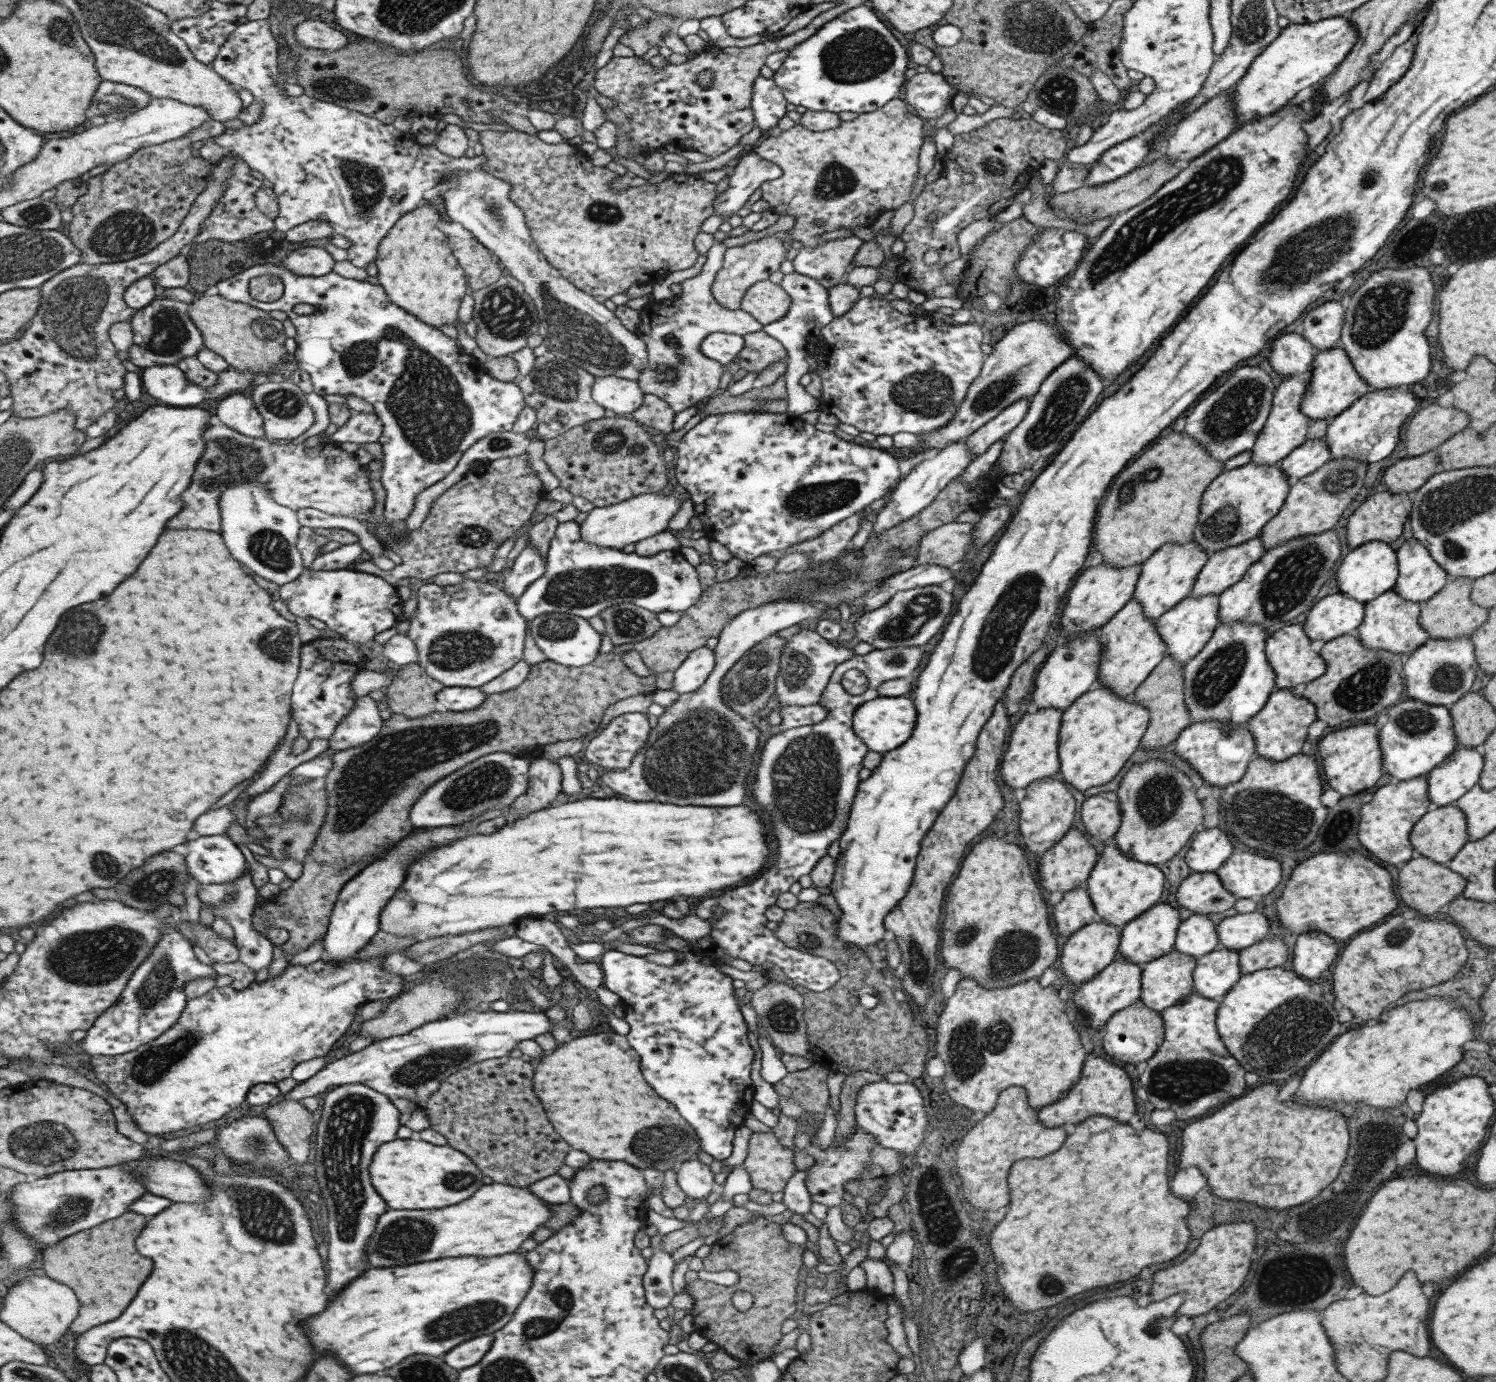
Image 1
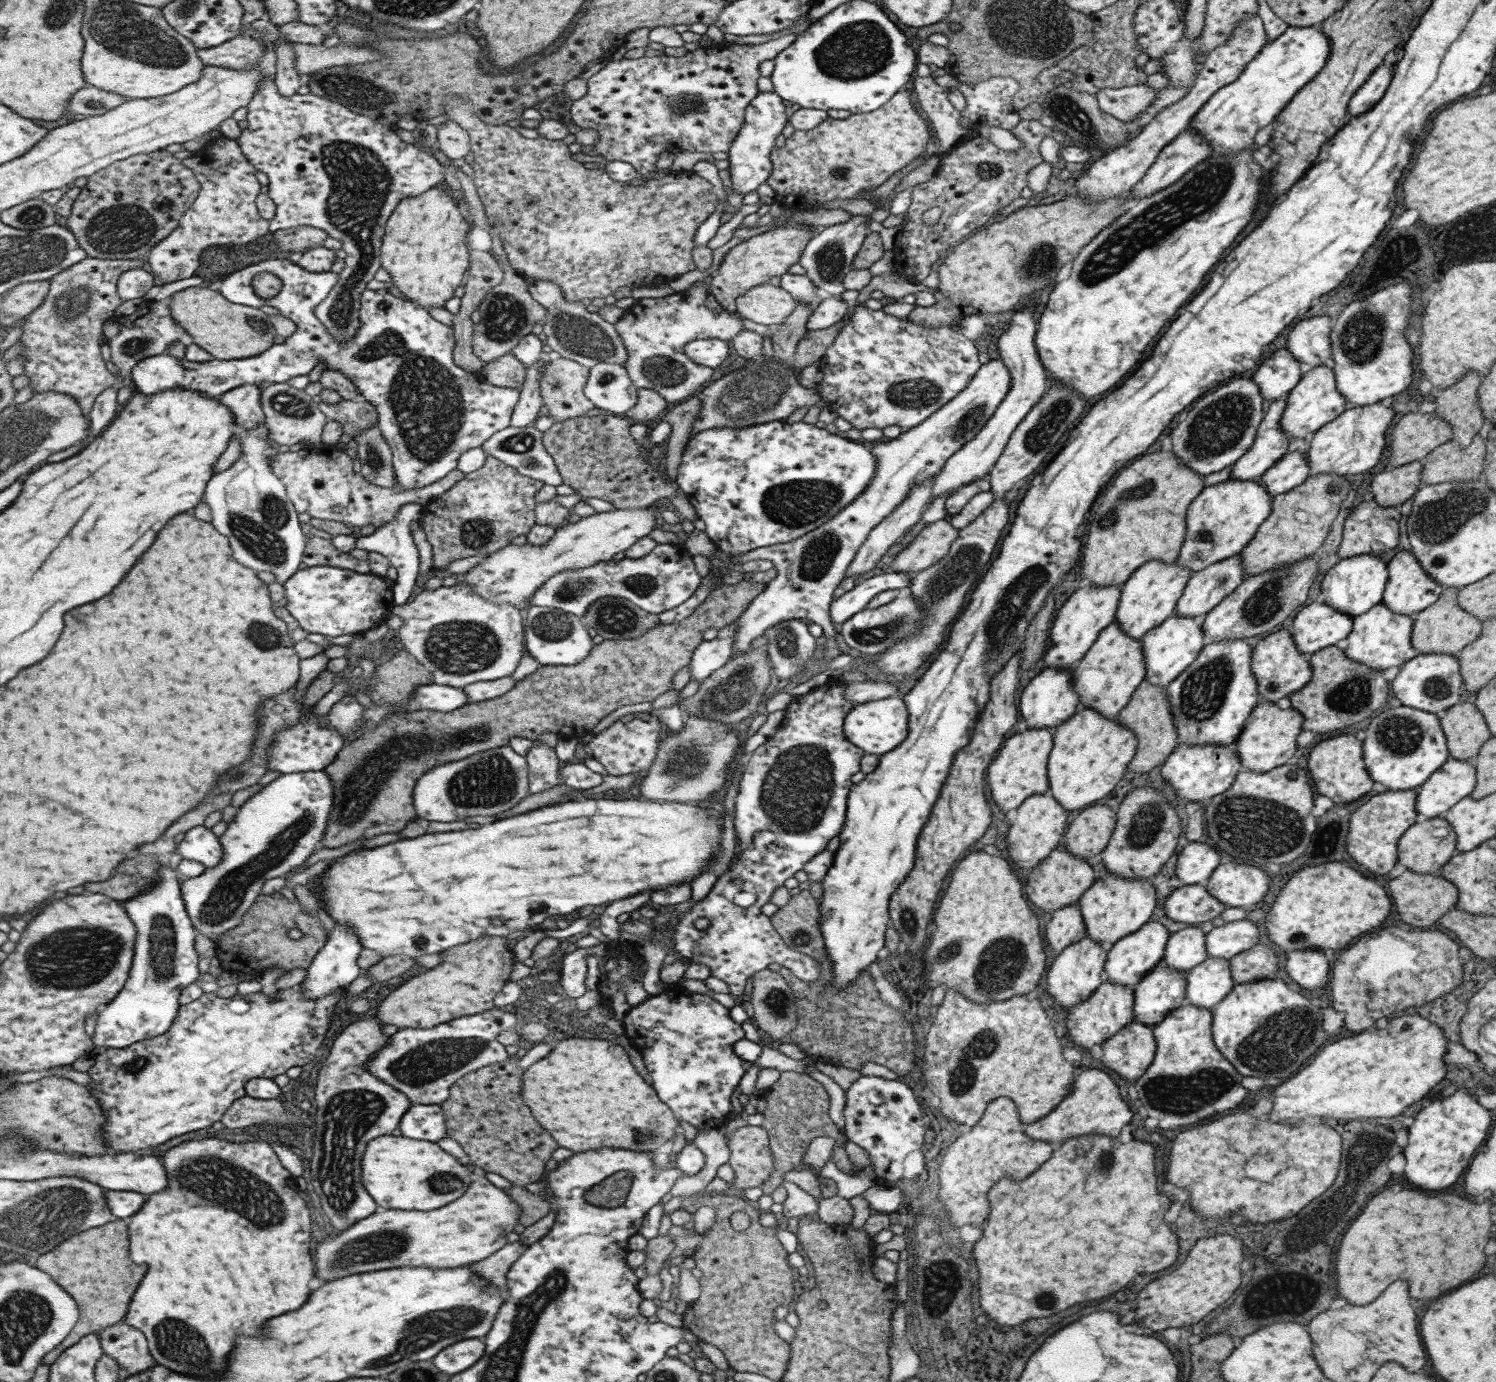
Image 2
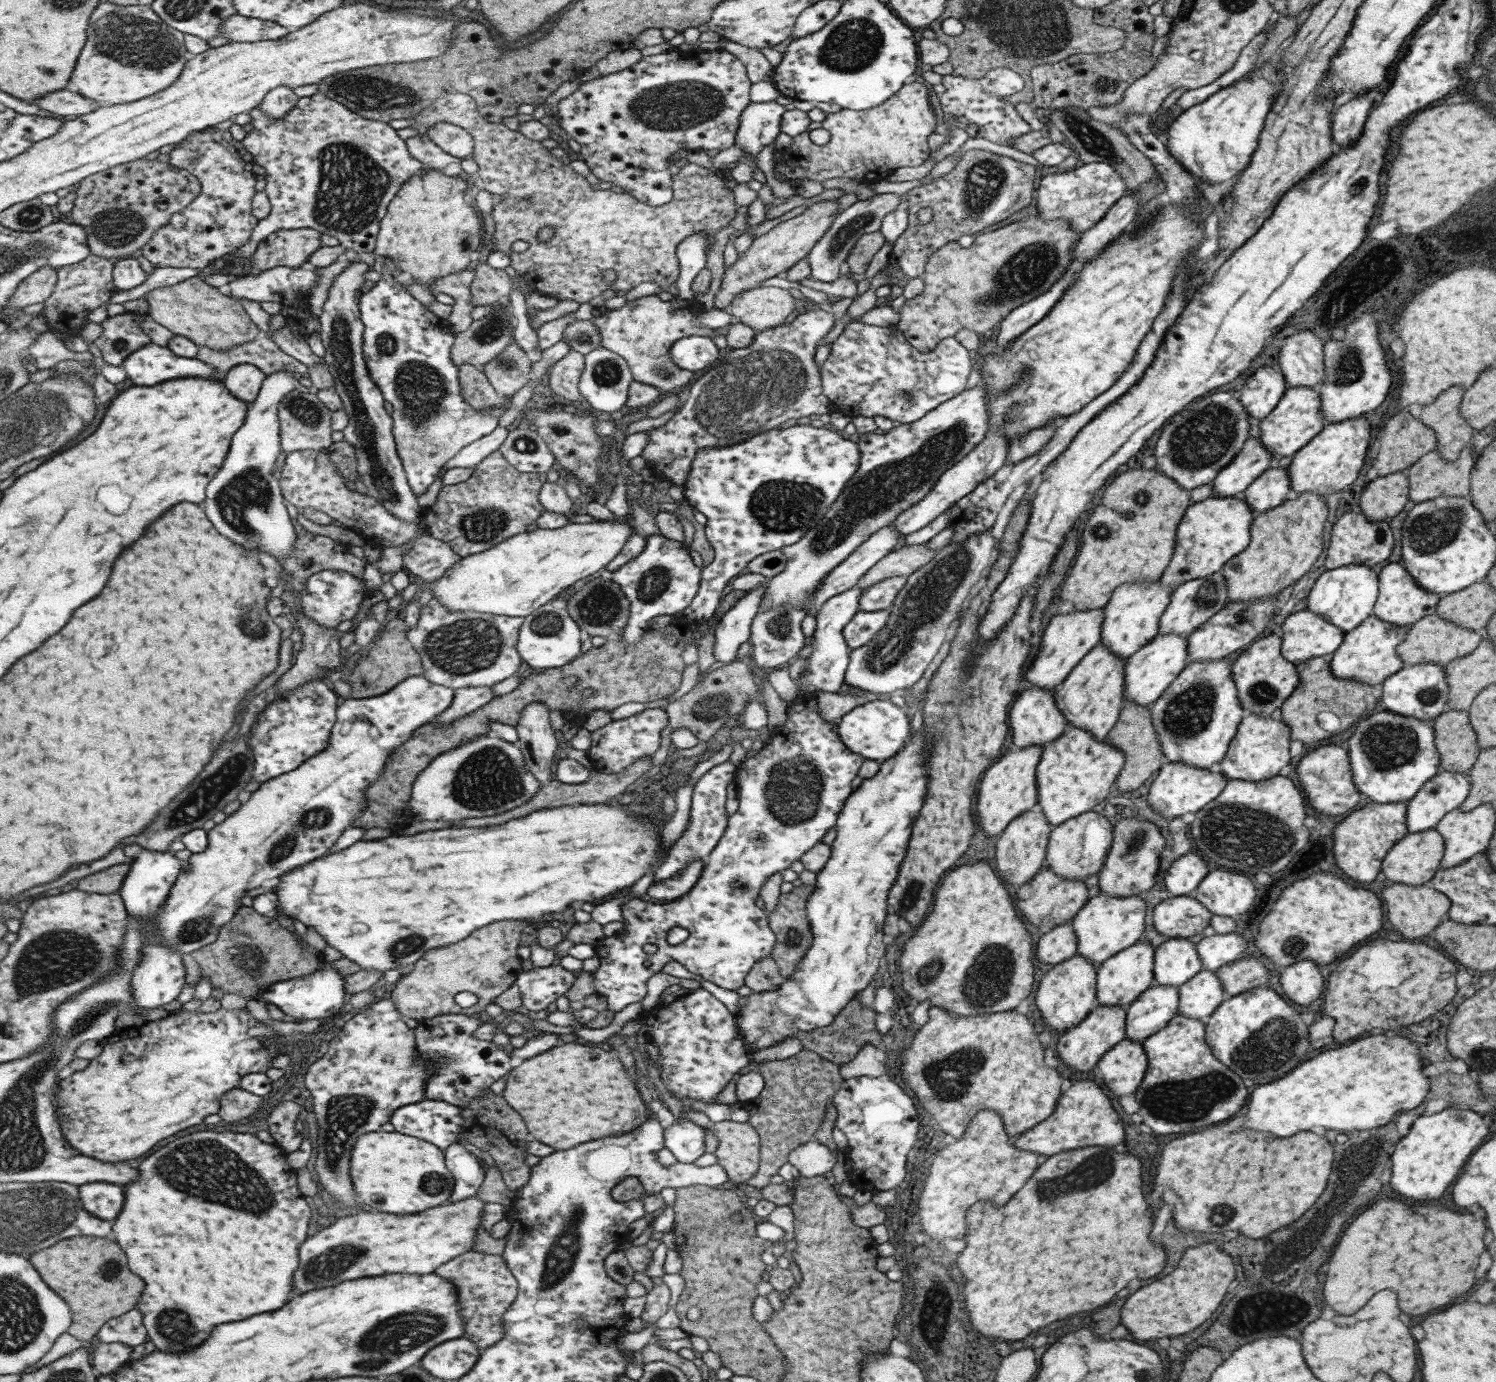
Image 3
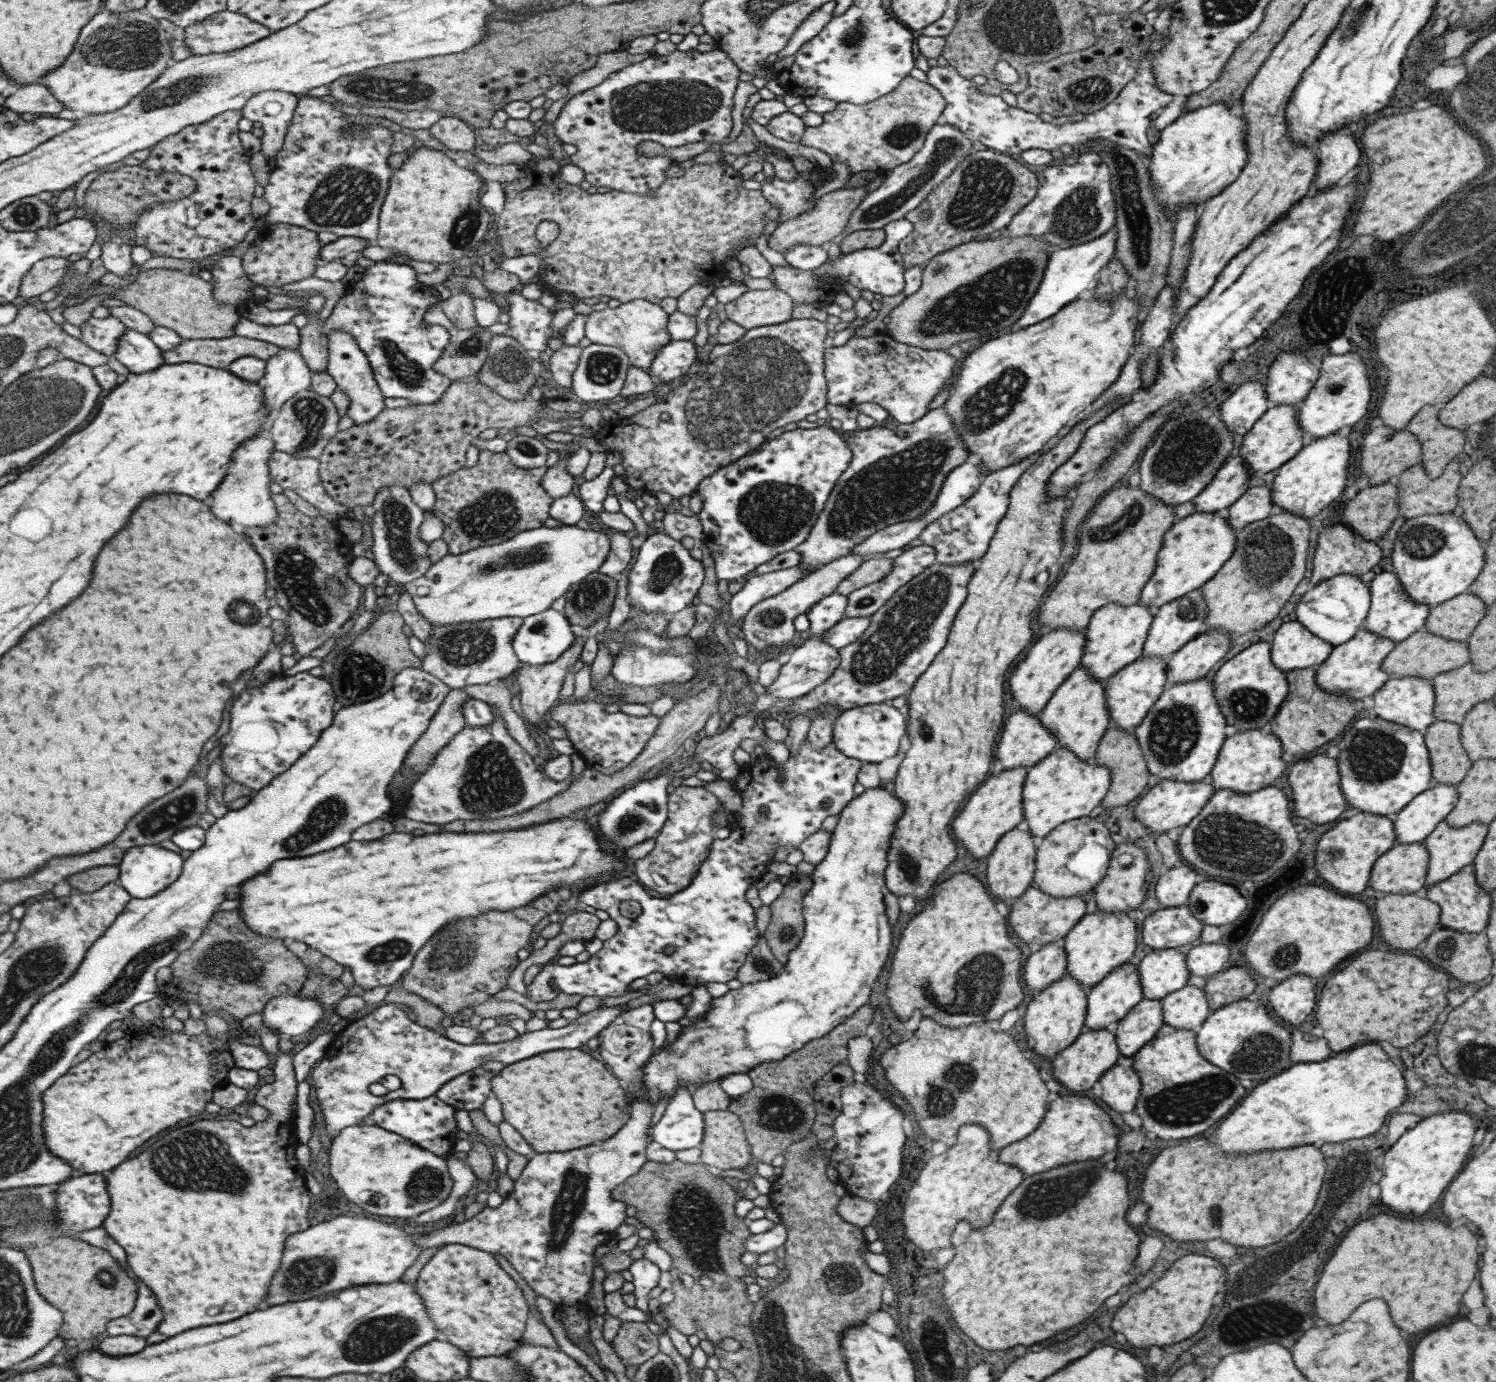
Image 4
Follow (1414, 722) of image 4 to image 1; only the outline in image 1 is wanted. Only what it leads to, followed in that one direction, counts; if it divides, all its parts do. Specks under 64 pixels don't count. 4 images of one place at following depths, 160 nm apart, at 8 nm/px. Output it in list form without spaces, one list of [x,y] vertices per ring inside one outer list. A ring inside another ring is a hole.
[[[1471,635],[1453,637],[1449,641],[1428,639],[1405,656],[1402,666],[1404,698],[1448,708],[1471,688],[1477,668]]]

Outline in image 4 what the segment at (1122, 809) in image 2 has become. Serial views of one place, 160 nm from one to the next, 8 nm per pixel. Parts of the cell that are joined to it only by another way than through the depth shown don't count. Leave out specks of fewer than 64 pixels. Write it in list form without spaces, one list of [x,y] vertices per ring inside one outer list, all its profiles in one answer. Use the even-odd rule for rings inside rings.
[[[1120,842],[1115,845],[1112,857],[1110,858],[1110,865],[1107,867],[1105,876],[1094,886],[1093,894],[1095,904],[1098,910],[1103,912],[1125,912],[1136,909],[1146,895],[1146,890],[1152,886],[1151,876],[1148,861],[1144,850],[1140,846],[1132,842]],[[1119,853],[1131,854],[1134,858],[1132,865],[1120,866],[1117,863],[1117,854]]]

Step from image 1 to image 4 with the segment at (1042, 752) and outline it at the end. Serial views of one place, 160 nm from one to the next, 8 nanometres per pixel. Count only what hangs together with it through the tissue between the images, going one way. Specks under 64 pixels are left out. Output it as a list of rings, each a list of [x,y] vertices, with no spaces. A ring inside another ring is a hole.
[[[1022,766],[1002,770],[997,776],[989,776],[969,795],[967,802],[952,820],[952,837],[959,840],[959,845],[962,845],[971,856],[985,858],[999,838],[1013,827],[1022,825],[1021,793],[1026,772],[1026,766]]]

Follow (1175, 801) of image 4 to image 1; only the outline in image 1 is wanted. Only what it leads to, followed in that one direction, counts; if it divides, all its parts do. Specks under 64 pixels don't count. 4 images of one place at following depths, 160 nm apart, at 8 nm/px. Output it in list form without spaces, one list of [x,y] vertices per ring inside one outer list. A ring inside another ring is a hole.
[[[1216,720],[1193,722],[1181,730],[1174,741],[1177,758],[1187,762],[1203,782],[1217,786],[1218,789],[1239,781],[1245,774],[1248,762],[1256,756],[1255,743],[1245,722],[1232,728],[1223,726]]]

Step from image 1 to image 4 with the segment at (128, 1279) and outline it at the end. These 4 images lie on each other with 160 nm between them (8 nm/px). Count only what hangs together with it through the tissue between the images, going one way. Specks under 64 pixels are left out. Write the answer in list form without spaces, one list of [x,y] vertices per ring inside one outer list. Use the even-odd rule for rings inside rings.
[[[71,1236],[53,1238],[46,1244],[31,1246],[25,1251],[33,1268],[37,1270],[37,1286],[41,1286],[41,1294],[49,1298],[53,1306],[61,1306],[61,1310],[65,1310],[65,1326],[61,1328],[63,1339],[93,1338],[105,1332],[111,1320],[131,1314],[136,1308],[137,1297],[140,1296],[137,1282],[127,1276],[123,1266],[107,1250],[95,1248]],[[77,1268],[81,1272],[77,1272]],[[101,1272],[113,1272],[117,1284],[105,1286],[99,1280]]]

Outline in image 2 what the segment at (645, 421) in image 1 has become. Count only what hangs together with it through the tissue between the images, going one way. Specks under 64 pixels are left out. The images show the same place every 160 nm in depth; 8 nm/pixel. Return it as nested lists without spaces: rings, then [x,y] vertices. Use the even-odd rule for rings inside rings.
[[[640,388],[636,390],[636,403],[623,413],[623,417],[631,422],[643,424],[657,421],[656,419],[665,412],[667,402],[654,390]]]

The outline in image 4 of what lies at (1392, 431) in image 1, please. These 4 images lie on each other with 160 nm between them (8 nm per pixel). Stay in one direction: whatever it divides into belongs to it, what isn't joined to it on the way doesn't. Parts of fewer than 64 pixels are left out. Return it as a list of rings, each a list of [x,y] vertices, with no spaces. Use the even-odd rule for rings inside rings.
[[[1346,430],[1307,441],[1293,458],[1277,469],[1270,485],[1271,501],[1275,507],[1293,515],[1301,515],[1303,519],[1318,515],[1329,503],[1343,494],[1349,458],[1351,450]]]

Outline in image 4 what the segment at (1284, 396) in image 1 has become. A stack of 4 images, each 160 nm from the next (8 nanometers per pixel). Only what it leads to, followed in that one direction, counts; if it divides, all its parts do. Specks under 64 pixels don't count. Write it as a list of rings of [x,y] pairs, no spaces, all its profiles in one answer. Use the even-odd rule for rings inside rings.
[[[1240,455],[1226,459],[1197,497],[1191,500],[1195,513],[1221,513],[1232,506],[1247,490],[1247,471]]]

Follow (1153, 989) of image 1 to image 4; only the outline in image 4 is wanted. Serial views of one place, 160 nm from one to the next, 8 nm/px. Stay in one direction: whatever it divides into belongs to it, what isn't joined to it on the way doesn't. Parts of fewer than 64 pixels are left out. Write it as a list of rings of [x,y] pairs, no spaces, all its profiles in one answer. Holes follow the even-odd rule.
[[[1156,998],[1141,999],[1113,1027],[1115,1043],[1122,1056],[1132,1057],[1163,1025],[1161,1003]]]

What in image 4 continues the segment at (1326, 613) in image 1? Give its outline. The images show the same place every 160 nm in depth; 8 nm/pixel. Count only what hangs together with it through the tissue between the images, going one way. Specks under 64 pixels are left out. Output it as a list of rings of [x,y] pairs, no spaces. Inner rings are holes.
[[[1300,622],[1282,623],[1270,643],[1269,658],[1283,674],[1298,668],[1309,668],[1320,665],[1333,645],[1309,633]]]

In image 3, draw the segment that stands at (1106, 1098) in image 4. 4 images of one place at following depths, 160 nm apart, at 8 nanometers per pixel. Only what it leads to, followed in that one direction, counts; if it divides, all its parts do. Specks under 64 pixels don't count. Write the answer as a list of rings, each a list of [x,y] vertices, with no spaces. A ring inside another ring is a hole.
[[[1124,1039],[1096,1064],[1105,1088],[1115,1096],[1134,1094],[1147,1068],[1144,1044]]]

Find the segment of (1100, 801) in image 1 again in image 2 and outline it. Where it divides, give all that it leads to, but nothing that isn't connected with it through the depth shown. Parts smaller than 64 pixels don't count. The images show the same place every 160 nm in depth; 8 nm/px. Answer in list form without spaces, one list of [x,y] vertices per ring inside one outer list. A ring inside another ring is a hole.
[[[1106,804],[1089,805],[1065,827],[1062,846],[1076,858],[1095,856],[1106,847],[1115,821],[1115,811]]]

